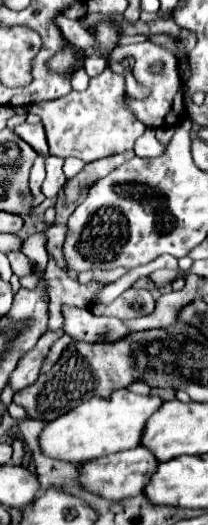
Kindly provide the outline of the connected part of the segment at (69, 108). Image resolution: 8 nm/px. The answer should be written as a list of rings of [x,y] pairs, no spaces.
[[[111,70],[92,78],[90,86],[84,92],[72,90],[64,98],[50,102],[36,102],[28,106],[28,112],[38,114],[42,118],[52,156],[60,156],[60,158],[74,156],[84,162],[92,162],[98,158],[132,150],[134,142],[146,130],[142,122],[138,122],[128,110],[124,110],[124,102],[122,102],[124,92],[126,92],[124,78],[120,78],[120,74]]]

